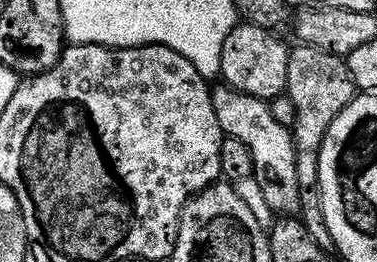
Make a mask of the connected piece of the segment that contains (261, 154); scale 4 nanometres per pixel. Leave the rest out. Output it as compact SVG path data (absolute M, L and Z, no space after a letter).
M227 84L219 85L213 85L211 92L214 116L218 116L220 130L225 136L246 144L250 157L254 159L252 177L258 180L258 188L262 188L262 197L265 198L266 204L270 204L273 215L295 215L300 208L300 189L291 129L274 120L269 103L265 99L250 96Z

